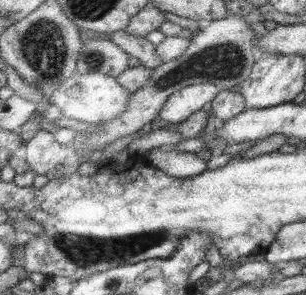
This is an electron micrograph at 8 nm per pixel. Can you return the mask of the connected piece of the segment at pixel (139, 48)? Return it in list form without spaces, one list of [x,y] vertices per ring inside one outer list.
[[[120,29],[108,34],[110,41],[113,41],[123,53],[136,58],[142,66],[152,70],[162,65],[154,51],[155,45],[145,37],[132,37]]]

